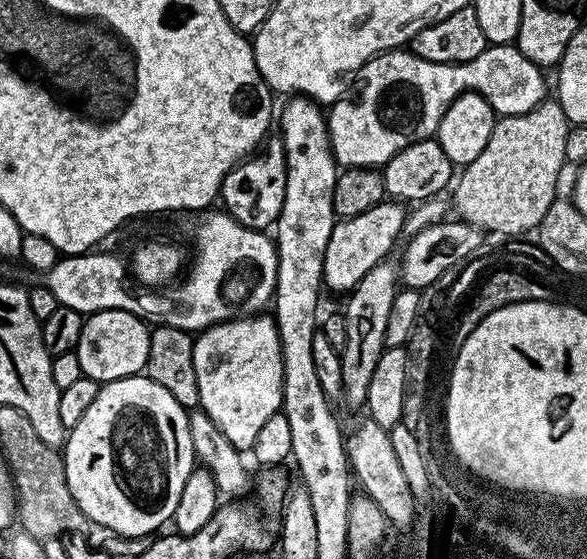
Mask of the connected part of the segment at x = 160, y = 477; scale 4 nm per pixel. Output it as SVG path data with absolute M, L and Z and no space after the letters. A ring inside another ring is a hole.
M144 375L104 382L99 395L95 395L95 403L91 403L91 408L83 414L83 419L79 419L79 423L75 423L75 427L68 430L63 446L63 460L67 487L75 499L75 503L79 503L83 515L87 515L87 519L91 519L124 537L149 537L158 532L156 529L160 525L168 526L172 522L175 507L179 507L179 495L183 495L183 483L187 483L187 479L195 467L191 431L189 430L189 413L179 403L175 403L175 399L165 388L159 387L159 383L155 383Z

